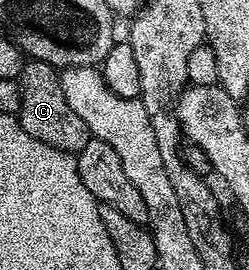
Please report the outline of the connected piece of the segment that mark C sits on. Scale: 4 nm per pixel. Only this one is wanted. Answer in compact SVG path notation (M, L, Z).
M28 60L17 78L21 87L21 107L17 116L23 130L33 135L33 139L41 139L41 143L78 155L89 140L89 134L85 123L81 123L81 118L69 108L69 102L61 91L59 75L60 70L49 63Z

